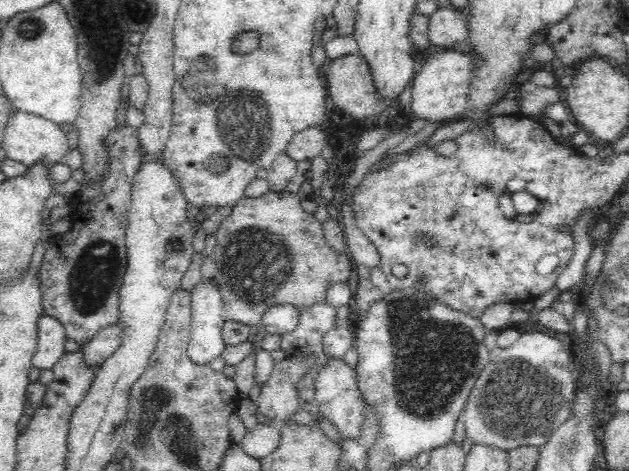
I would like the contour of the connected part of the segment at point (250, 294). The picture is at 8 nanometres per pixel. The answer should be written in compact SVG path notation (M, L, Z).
M268 191L259 197L249 197L245 194L232 207L231 213L221 219L213 235L216 239L211 256L216 265L213 282L222 297L225 320L235 320L258 327L262 323L262 315L272 305L291 304L301 311L324 301L329 283L348 283L352 262L347 251L333 252L325 241L324 227L313 214L303 209L297 192Z

